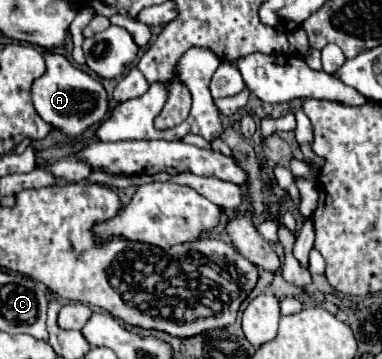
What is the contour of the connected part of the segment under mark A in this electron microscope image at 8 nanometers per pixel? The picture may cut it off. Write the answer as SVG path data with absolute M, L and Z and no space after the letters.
M45 51L45 63L47 63L47 73L39 77L31 89L33 105L39 117L69 139L77 139L89 127L103 123L103 119L109 115L109 95L105 87L97 79L81 71L79 67L71 65L59 53Z

